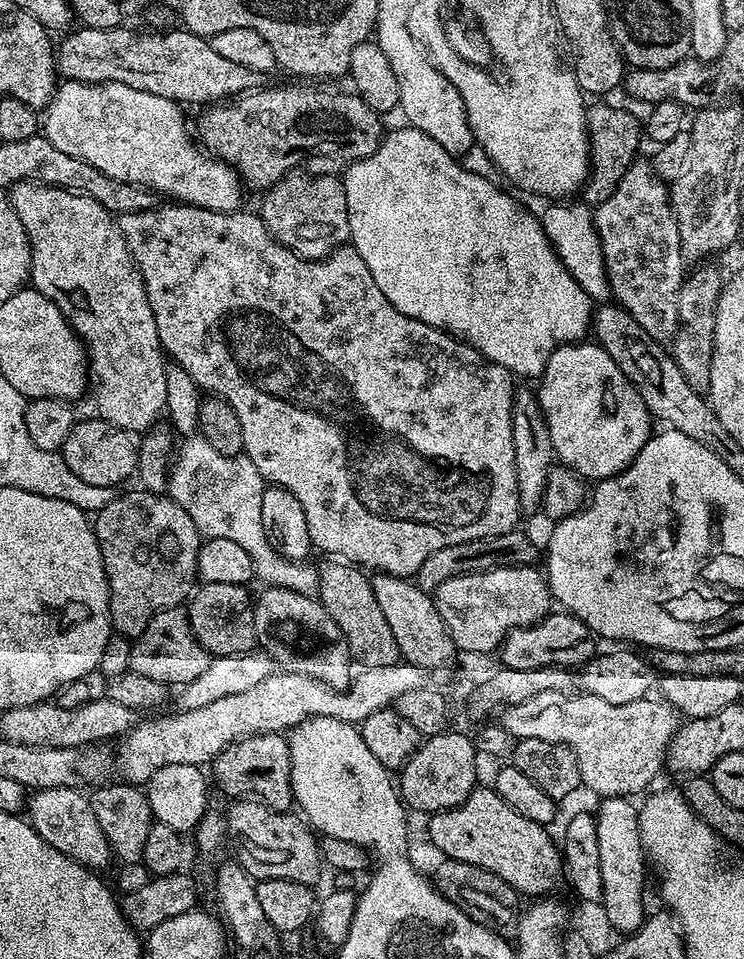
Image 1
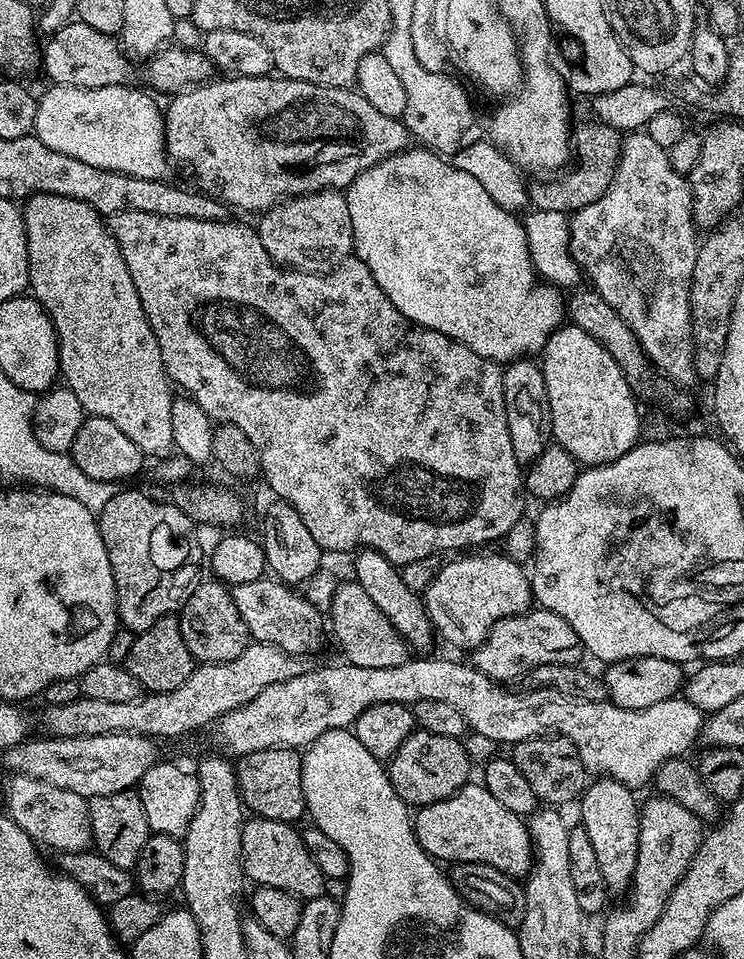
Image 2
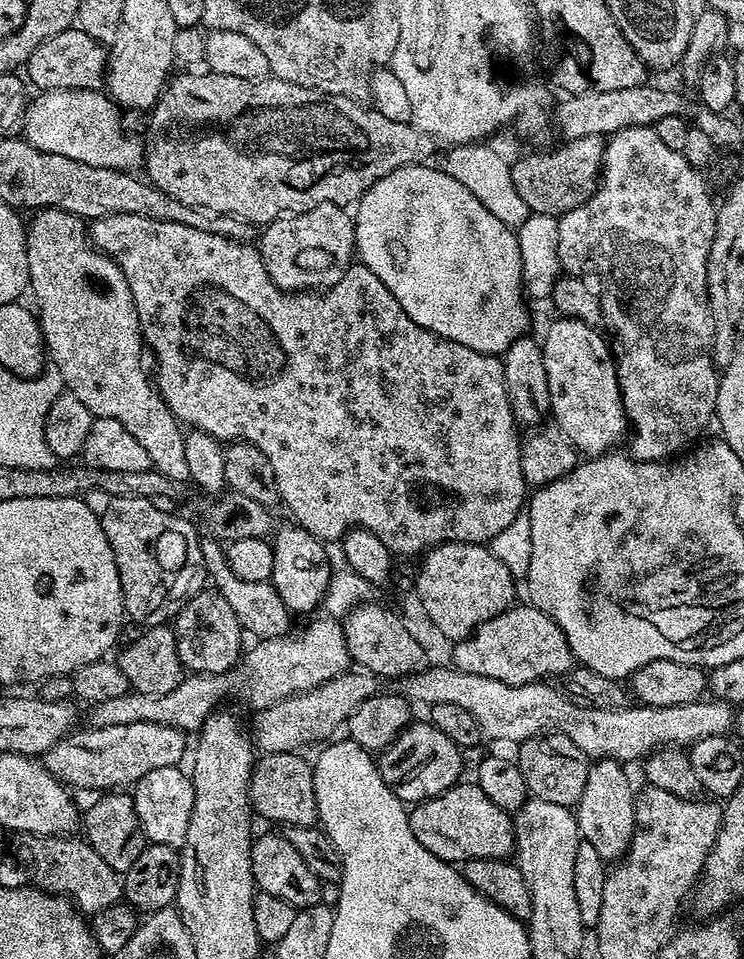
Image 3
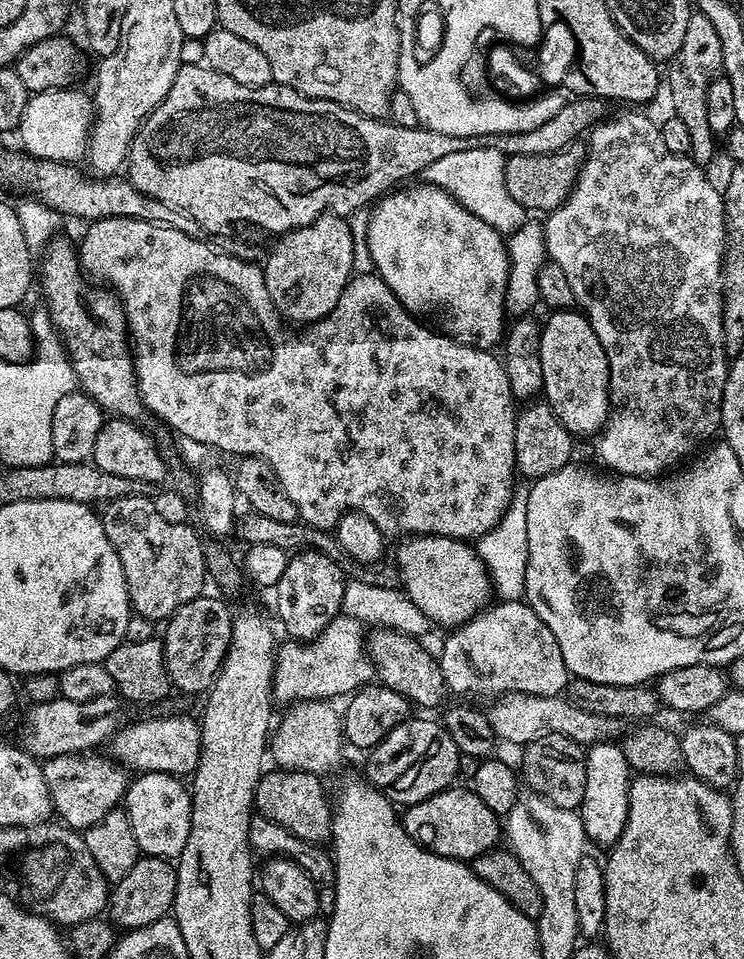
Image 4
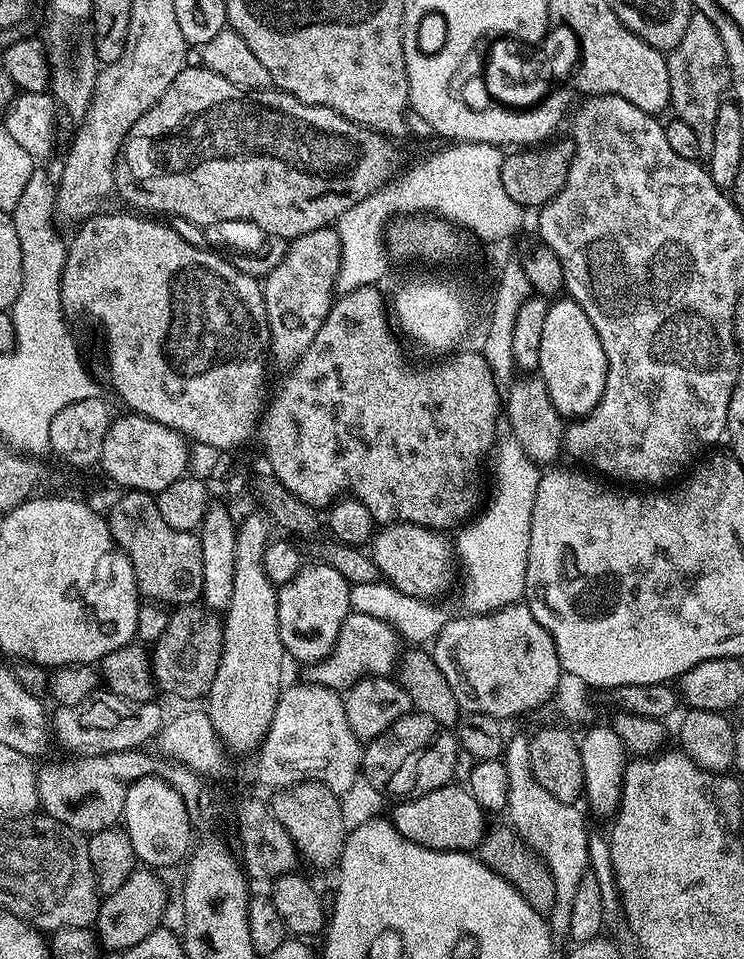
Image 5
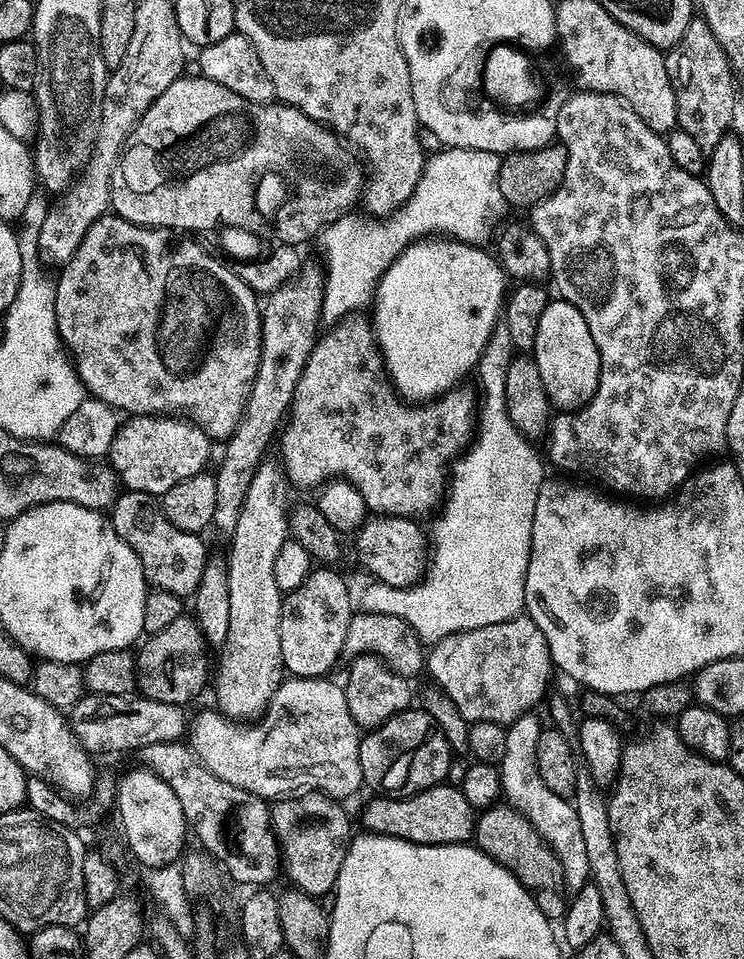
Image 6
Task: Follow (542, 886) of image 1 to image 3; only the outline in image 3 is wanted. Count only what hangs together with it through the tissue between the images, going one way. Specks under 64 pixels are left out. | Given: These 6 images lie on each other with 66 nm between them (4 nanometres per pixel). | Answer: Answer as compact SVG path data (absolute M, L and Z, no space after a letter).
M457 782L454 787L446 789L445 792L434 798L421 800L409 811L408 821L410 830L414 830L414 838L418 838L418 842L422 842L422 846L426 846L426 850L430 850L430 854L449 862L502 860L511 857L516 847L516 829L513 817L509 813L503 812L498 806L494 806L494 802L490 802L490 798L486 798L486 794L482 794L482 790L475 782L464 783Z

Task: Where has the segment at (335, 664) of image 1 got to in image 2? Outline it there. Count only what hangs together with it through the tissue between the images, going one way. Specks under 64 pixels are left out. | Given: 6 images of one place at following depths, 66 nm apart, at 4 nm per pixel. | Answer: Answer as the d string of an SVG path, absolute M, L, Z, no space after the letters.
M263 576L254 582L233 585L230 591L242 620L246 622L249 637L255 643L274 645L283 652L299 656L307 656L321 648L324 632L326 636L324 614L283 581Z

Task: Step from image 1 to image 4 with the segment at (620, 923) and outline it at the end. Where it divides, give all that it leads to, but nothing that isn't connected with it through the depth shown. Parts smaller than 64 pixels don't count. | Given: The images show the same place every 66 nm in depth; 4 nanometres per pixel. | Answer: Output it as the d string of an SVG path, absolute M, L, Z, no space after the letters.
M611 739L591 745L586 752L586 794L579 806L585 837L596 844L611 846L618 842L626 826L628 791L634 779L632 767L626 762L626 754L619 743Z

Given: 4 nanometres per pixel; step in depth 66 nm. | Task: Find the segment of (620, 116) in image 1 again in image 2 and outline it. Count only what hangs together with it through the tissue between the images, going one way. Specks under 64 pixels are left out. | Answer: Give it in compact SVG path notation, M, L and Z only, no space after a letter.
M592 118L589 121L589 124L584 124L581 128L579 125L575 129L574 164L576 160L576 168L569 167L563 173L564 181L557 186L556 192L552 192L552 188L548 184L535 185L533 183L531 185L530 200L536 208L575 214L578 210L590 206L590 202L598 202L598 198L602 198L602 194L606 194L606 190L610 190L620 165L620 151L624 145L622 132L598 119Z

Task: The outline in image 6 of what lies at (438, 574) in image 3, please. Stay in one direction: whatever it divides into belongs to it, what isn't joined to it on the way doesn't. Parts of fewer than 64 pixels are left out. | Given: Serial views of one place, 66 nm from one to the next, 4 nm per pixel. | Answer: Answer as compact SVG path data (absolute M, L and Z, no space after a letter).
M376 514L360 525L355 533L356 552L372 578L395 588L408 588L423 577L426 567L426 532L416 524L419 523L407 516Z

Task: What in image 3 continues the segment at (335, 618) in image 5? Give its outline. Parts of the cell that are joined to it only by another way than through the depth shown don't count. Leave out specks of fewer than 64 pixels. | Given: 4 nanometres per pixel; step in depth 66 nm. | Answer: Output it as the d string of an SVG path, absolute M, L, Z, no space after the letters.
M288 522L281 532L280 530L281 528L271 541L274 550L274 570L270 583L292 614L319 609L334 571L334 564L328 561L328 552L324 549L327 548L325 541L310 534L295 522Z

